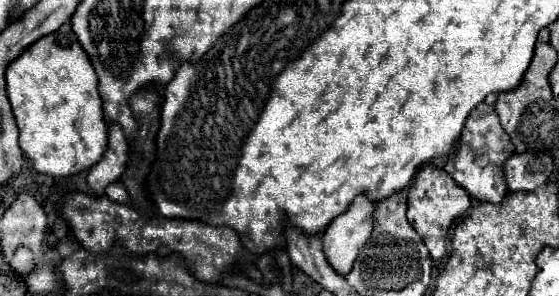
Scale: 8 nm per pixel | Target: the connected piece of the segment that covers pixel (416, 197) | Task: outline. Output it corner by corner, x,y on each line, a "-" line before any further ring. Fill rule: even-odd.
427,165
417,171
417,175
409,187
409,193
407,193
407,205
409,205
407,219
409,219
411,227
423,239
431,257
441,259
445,255
449,227
453,225
455,219
459,219
471,207
471,199
469,199
467,191
463,191
463,187
459,187
443,169

